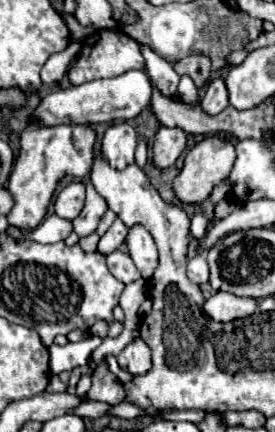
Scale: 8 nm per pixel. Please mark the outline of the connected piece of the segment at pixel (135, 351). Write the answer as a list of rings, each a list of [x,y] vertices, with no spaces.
[[[137,338],[123,348],[123,352],[117,356],[117,362],[121,370],[127,370],[135,376],[145,374],[151,368],[151,350],[141,338]]]

